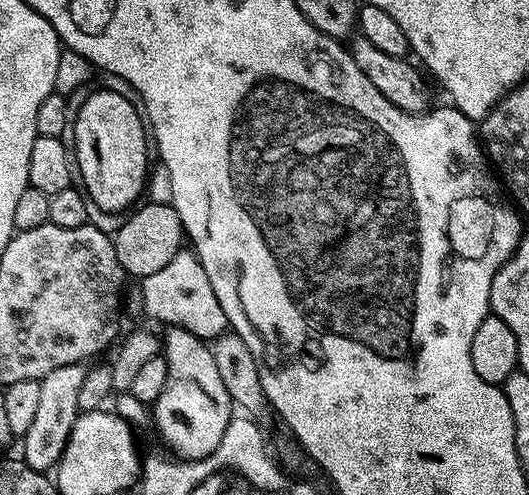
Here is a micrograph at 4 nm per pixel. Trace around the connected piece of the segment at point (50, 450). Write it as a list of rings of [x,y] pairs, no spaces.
[[[82,364],[65,366],[64,368],[56,368],[56,372],[48,372],[48,376],[40,379],[40,400],[36,417],[28,427],[28,432],[21,435],[20,438],[20,442],[22,442],[20,457],[33,470],[53,471],[59,460],[62,459],[62,453],[68,444],[68,436],[80,413],[78,401],[86,372],[87,367]]]

